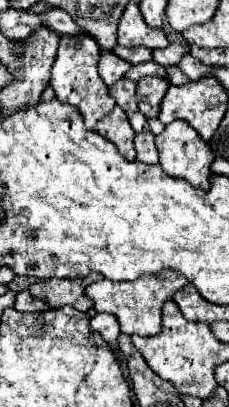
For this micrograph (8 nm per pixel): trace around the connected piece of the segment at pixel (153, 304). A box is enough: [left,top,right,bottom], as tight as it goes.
[86,271,188,337]

